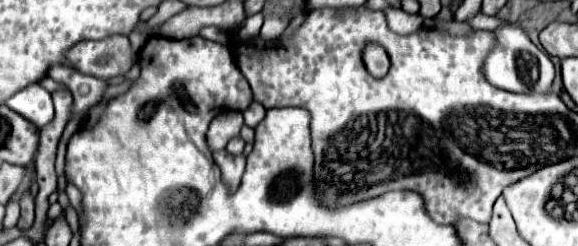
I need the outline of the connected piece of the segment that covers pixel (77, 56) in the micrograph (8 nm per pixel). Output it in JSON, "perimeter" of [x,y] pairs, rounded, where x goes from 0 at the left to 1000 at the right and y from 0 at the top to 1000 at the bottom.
{"perimeter":[[[189,142],[171,167],[137,167],[116,207],[116,240],[147,305],[192,321],[227,280],[230,207],[216,142]]]}

